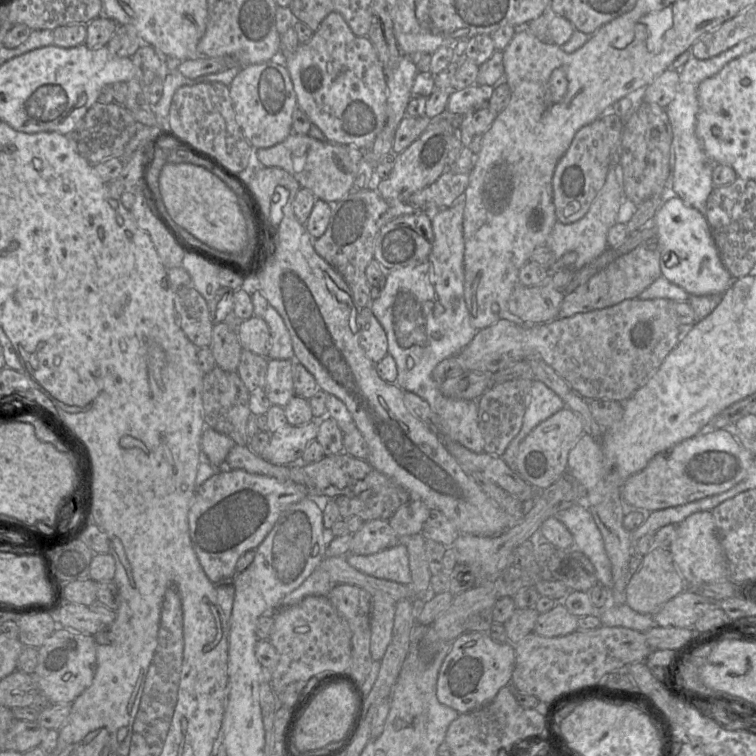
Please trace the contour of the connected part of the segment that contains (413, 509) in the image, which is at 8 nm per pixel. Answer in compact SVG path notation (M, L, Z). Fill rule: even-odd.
M412 498L400 506L388 522L399 538L420 534L429 510L421 500Z

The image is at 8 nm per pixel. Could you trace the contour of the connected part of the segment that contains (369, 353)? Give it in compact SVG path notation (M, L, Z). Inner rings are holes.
M369 307L358 312L359 342L365 355L374 363L388 354L388 340L380 322Z

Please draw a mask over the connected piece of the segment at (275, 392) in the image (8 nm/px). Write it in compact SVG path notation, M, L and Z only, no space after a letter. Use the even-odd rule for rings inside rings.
M268 359L263 390L273 405L284 407L295 395L293 363L294 360Z

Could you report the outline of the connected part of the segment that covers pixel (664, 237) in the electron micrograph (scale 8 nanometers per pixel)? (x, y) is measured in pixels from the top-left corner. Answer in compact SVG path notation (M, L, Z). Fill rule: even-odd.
M673 197L662 203L654 216L653 226L656 230L656 239L658 240L661 254L661 275L668 281L680 286L691 296L723 295L731 286L735 279L720 259L710 226L704 214L685 204L679 197Z

